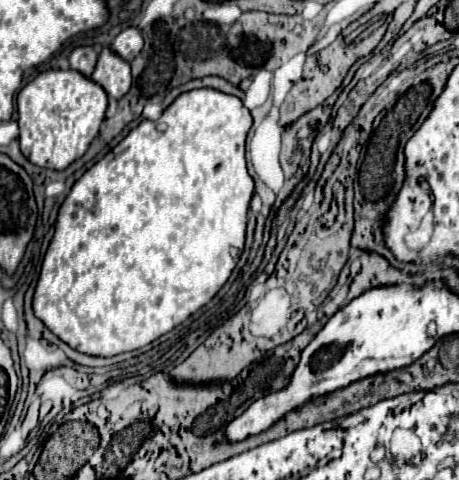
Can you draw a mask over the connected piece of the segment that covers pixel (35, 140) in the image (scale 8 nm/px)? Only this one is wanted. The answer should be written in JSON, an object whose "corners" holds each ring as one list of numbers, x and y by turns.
{"corners":[[50,69,40,73,18,93,16,99,22,155,38,167,66,169,86,153,90,141,98,135,106,105,108,97,104,89,74,69]]}

